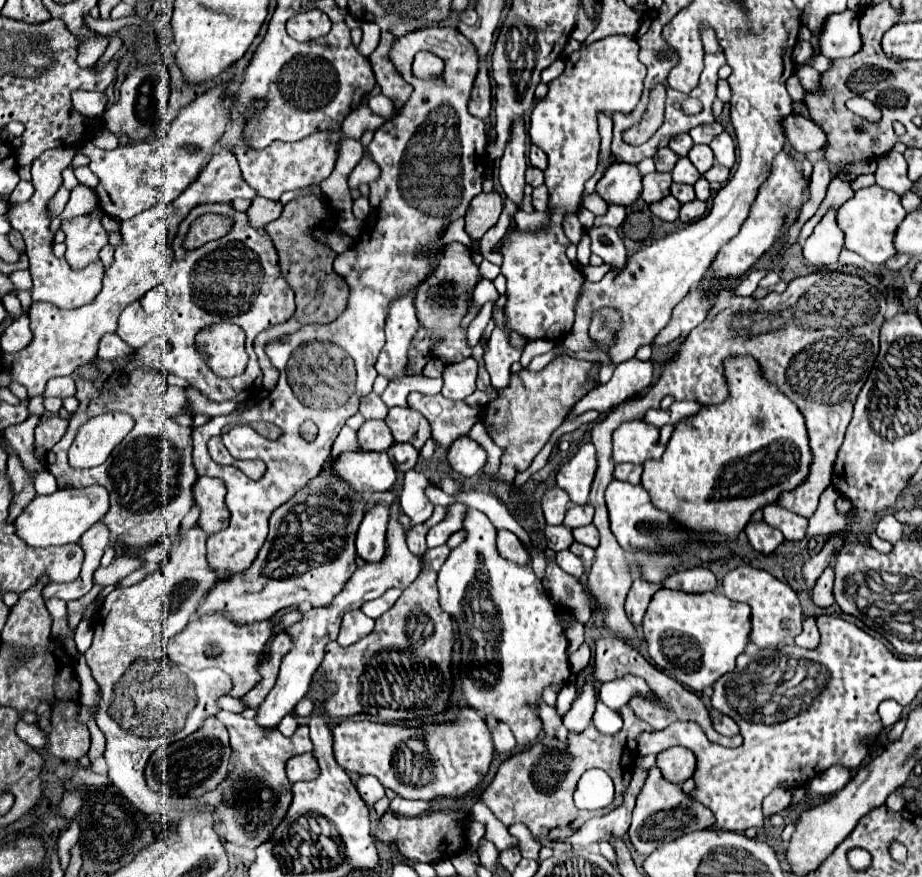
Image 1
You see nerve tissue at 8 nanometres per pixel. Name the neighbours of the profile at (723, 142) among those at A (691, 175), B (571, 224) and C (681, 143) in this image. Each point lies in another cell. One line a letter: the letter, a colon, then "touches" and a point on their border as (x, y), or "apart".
A: apart
B: apart
C: apart

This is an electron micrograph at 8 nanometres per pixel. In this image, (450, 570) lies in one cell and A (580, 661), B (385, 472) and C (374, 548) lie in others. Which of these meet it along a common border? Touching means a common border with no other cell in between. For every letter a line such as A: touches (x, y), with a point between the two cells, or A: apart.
A: touches (569, 668)
B: apart
C: apart

